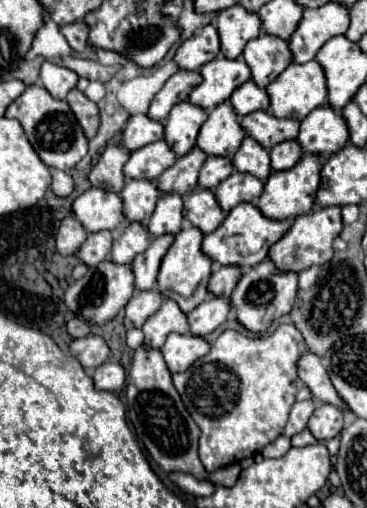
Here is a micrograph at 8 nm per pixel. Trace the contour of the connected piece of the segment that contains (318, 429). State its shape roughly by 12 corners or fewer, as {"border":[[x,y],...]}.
{"border":[[332,404],[314,410],[308,430],[326,442],[340,434],[342,412]]}

